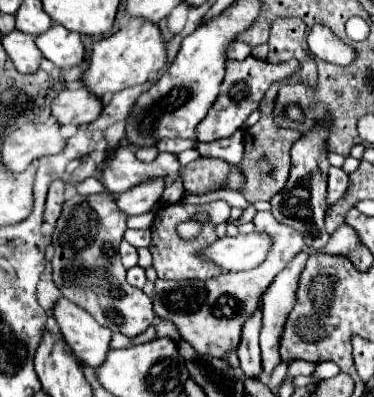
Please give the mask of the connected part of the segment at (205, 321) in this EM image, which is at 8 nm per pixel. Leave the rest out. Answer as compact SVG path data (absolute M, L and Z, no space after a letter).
M256 212L254 226L258 232L268 232L272 236L272 250L264 264L260 264L258 268L228 272L208 282L156 280L156 290L152 296L156 316L172 320L178 326L180 336L188 340L200 354L224 358L230 350L236 350L240 344L244 322L258 310L262 296L270 288L276 274L284 270L286 264L306 248L300 232L292 230L290 226L278 224L270 212Z

